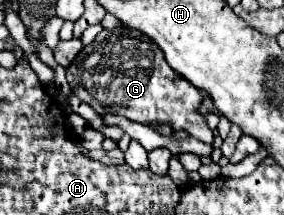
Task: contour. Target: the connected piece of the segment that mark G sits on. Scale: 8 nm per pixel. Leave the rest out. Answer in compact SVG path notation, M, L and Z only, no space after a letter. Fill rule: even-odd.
M129 27L103 29L95 41L77 55L67 69L67 81L73 93L99 115L121 115L143 125L151 121L173 123L173 129L185 129L191 137L211 145L213 133L205 123L205 117L195 113L201 105L201 91L177 75L165 61L163 51L149 41L147 35Z

